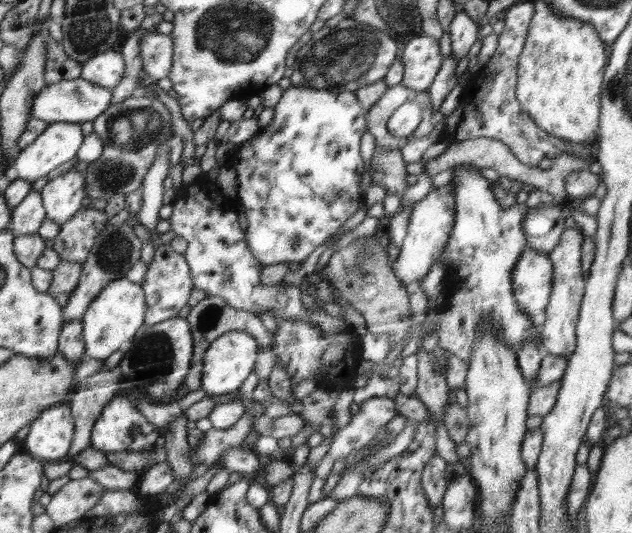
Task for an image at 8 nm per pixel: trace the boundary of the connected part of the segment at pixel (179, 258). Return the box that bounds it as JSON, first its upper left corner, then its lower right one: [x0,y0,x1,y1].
[140,243,194,327]

